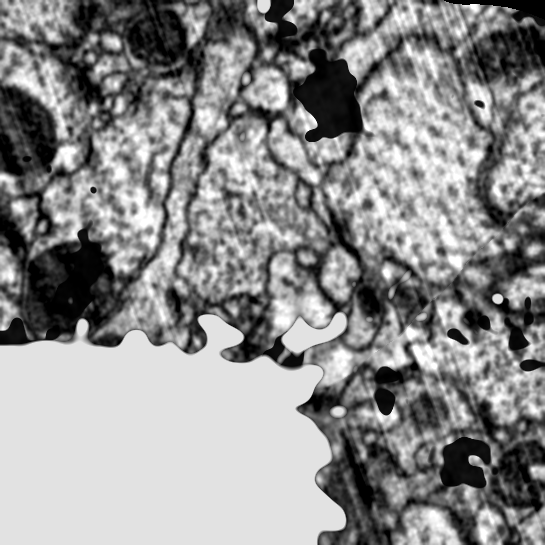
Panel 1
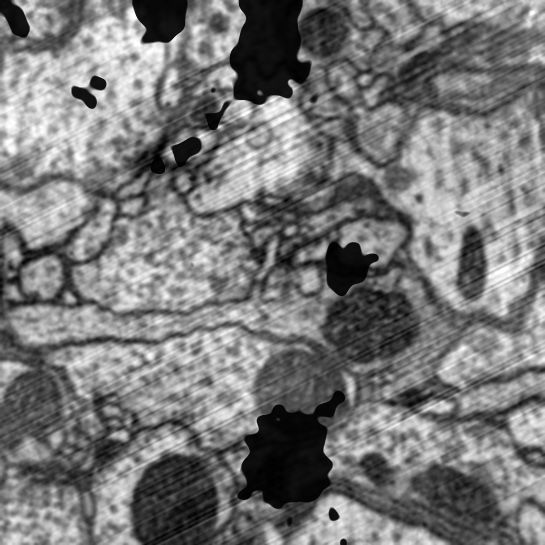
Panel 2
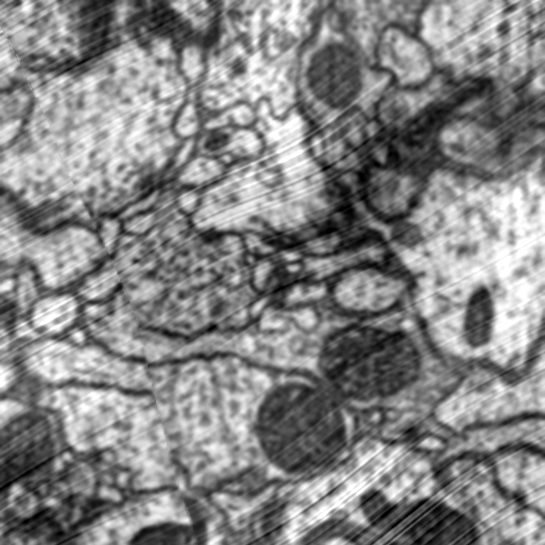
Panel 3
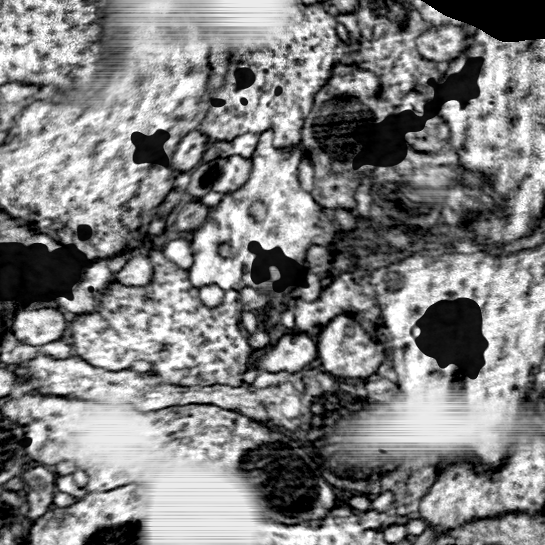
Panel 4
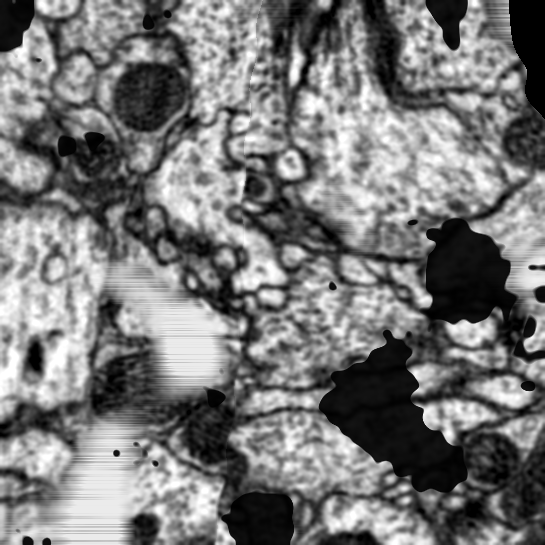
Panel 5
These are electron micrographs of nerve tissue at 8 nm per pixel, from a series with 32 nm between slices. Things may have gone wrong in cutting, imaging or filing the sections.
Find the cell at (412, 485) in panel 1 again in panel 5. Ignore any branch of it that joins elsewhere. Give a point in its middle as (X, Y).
(75, 86)

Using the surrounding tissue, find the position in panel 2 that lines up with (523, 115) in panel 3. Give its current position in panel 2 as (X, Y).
(512, 57)

